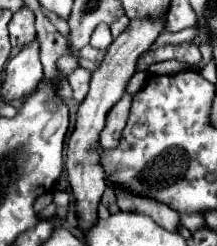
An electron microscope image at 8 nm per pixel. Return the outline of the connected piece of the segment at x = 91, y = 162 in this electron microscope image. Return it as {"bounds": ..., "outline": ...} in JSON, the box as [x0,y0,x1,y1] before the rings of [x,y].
{"bounds":[65,17,165,229],"outline":[[[165,17],[133,19],[129,23],[129,27],[117,39],[113,39],[113,43],[109,45],[103,63],[95,69],[95,73],[91,77],[89,93],[87,93],[85,101],[79,105],[77,125],[75,125],[75,131],[69,137],[69,145],[67,145],[65,167],[67,167],[71,191],[75,195],[75,207],[77,207],[79,227],[81,229],[85,229],[85,227],[89,227],[89,225],[93,225],[97,221],[97,205],[99,205],[101,195],[103,195],[103,191],[107,187],[107,183],[105,183],[105,171],[101,167],[101,157],[97,153],[99,133],[105,127],[107,113],[123,97],[125,85],[131,79],[131,75],[135,73],[135,63],[137,63],[139,55],[143,55],[149,49],[149,45],[163,33],[163,27],[165,27]]]}

